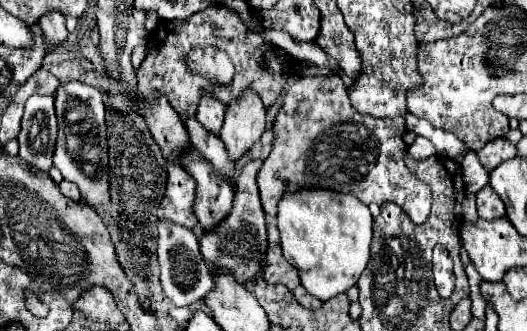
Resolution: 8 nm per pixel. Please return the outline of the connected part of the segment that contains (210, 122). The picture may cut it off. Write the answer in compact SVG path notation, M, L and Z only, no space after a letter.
M203 93L201 101L199 101L199 109L195 119L211 133L215 133L219 137L219 129L223 125L223 117L225 117L225 105L221 101L215 99L215 95L211 93Z

